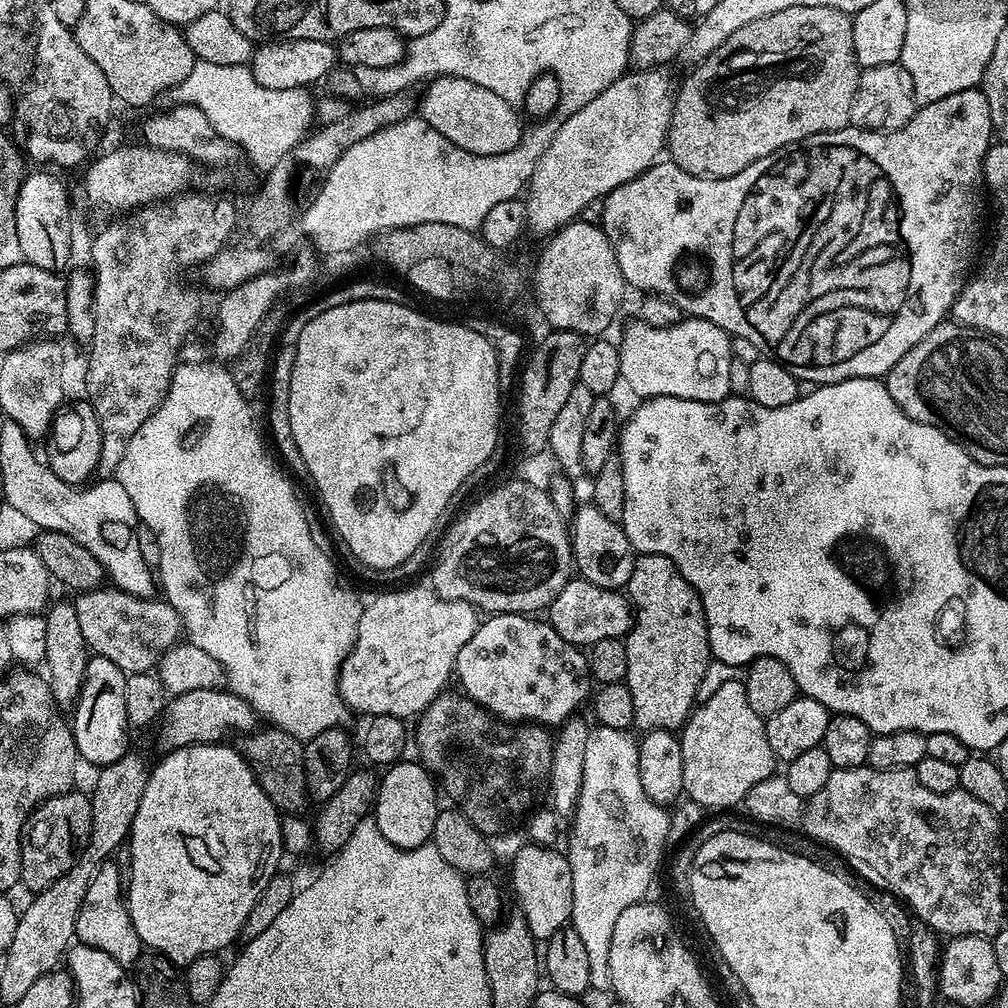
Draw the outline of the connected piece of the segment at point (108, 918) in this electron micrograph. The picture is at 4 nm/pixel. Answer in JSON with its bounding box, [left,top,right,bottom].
[75,862,142,966]

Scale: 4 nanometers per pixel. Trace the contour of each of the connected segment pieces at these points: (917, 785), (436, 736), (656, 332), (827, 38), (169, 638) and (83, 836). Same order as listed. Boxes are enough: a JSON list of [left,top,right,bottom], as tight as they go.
[[802,768,1005,938],[414,692,554,836],[620,316,734,404],[667,6,861,180],[75,586,182,674],[20,790,92,894]]

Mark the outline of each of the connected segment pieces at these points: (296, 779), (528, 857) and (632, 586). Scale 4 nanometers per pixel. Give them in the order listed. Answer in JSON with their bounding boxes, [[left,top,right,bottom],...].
[[238,726,310,814],[512,843,572,942],[624,555,710,733]]

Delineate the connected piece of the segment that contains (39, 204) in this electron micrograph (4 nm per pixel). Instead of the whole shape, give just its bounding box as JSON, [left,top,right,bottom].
[16,170,72,273]

